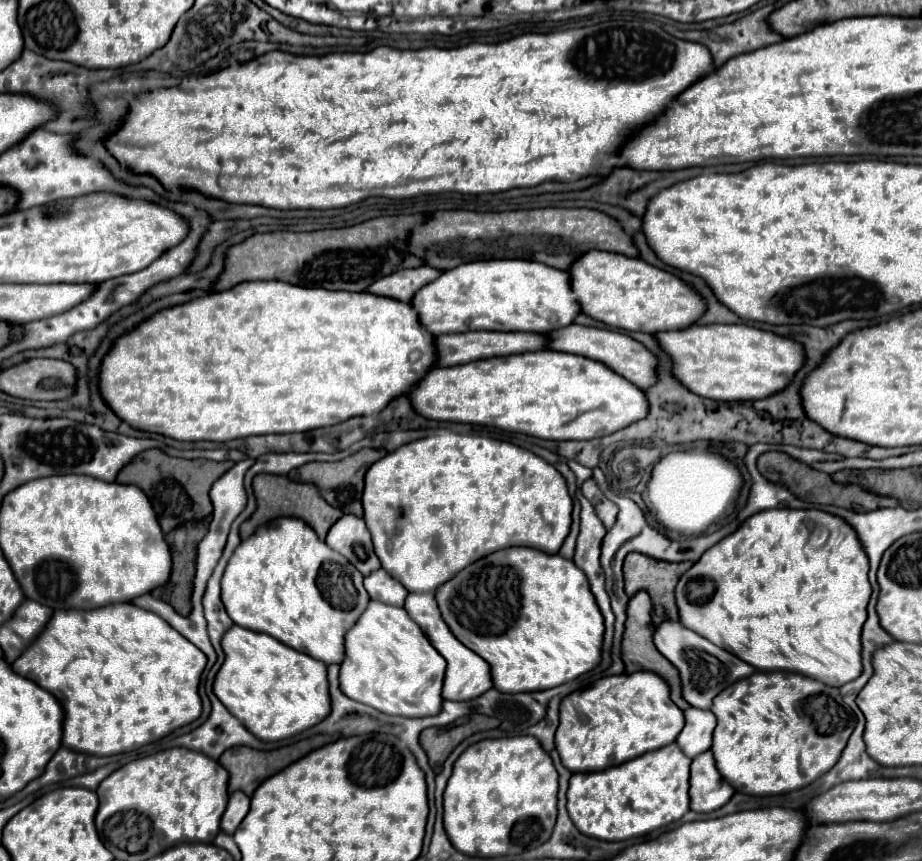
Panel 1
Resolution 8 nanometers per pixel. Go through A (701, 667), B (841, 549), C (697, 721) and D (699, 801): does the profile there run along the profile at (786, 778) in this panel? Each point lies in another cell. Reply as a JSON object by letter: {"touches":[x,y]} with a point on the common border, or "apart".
{"A":{"touches":[730,686]},"B":{"touches":[800,674]},"C":{"touches":[714,728]},"D":{"touches":[719,772]}}

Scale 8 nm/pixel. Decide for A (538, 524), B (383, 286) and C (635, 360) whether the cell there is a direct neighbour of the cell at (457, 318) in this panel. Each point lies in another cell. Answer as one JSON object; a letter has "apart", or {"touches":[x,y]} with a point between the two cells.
{"A":"apart","B":{"touches":[426,284]},"C":{"touches":[560,328]}}

